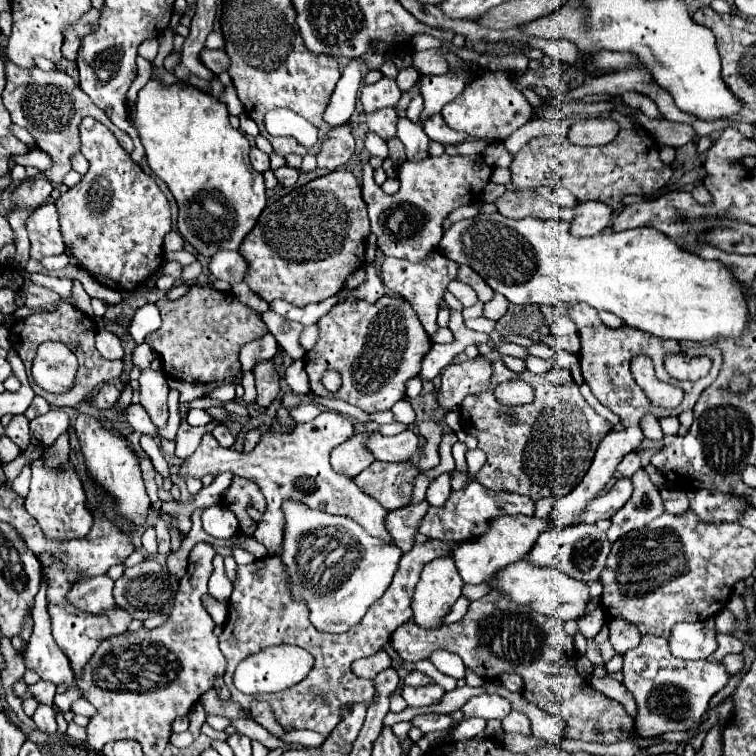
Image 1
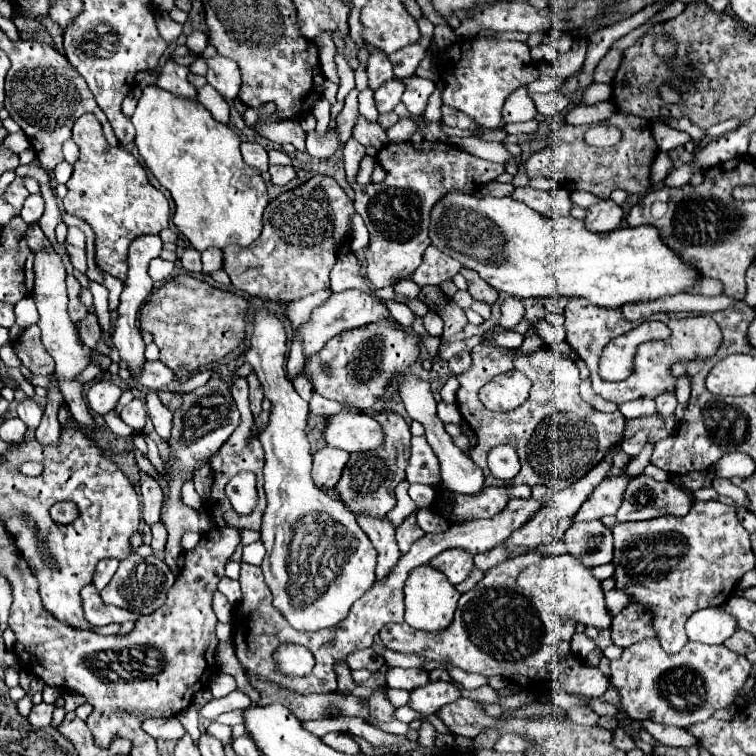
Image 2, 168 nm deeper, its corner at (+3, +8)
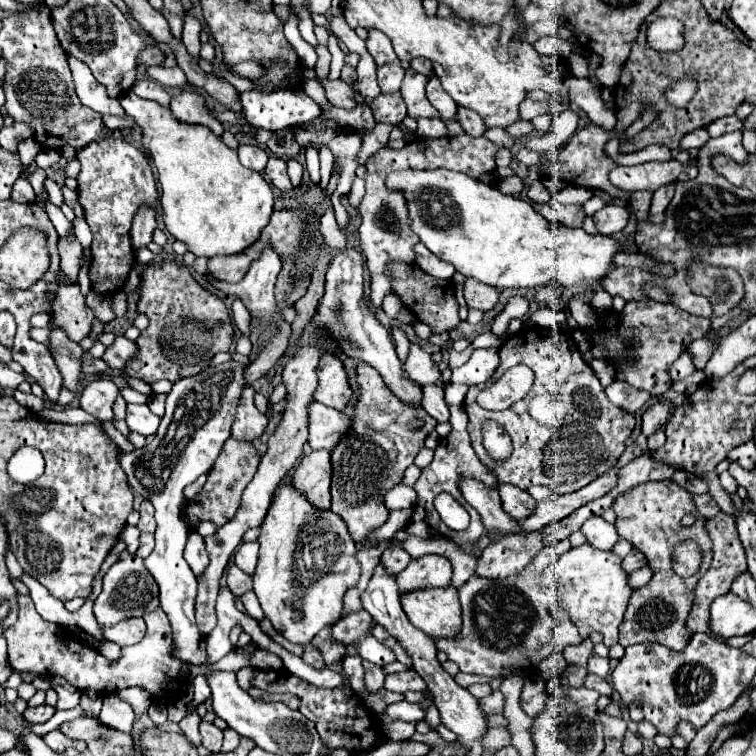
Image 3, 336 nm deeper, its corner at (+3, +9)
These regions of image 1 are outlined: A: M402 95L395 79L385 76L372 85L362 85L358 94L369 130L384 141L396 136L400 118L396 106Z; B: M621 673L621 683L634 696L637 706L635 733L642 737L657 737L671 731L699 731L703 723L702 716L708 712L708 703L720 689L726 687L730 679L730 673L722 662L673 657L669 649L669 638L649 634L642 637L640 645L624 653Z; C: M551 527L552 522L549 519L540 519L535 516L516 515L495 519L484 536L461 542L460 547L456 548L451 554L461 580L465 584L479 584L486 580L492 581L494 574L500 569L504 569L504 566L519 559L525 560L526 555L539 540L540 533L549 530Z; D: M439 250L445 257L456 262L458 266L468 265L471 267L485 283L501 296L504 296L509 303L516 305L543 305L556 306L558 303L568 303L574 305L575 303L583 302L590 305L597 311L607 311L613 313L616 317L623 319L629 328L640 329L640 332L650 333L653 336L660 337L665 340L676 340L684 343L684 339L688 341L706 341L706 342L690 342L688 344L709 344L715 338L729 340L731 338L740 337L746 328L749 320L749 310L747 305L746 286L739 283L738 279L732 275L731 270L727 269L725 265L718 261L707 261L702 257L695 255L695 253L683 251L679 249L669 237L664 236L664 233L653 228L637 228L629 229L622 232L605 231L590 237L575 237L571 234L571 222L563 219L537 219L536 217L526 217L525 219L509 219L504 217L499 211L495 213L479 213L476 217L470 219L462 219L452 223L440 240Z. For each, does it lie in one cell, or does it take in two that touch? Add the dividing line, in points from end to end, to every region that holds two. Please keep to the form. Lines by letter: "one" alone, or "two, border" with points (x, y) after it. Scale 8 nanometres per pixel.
A: two, border (395, 106), (378, 108), (366, 114)
B: one
C: one
D: one

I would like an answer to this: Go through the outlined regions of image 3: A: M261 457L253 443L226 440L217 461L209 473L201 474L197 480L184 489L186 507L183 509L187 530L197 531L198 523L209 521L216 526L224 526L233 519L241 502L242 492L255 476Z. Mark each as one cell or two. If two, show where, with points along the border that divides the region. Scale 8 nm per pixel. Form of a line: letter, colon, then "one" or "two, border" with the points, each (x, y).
A: two, border (208, 473), (199, 491), (190, 500), (186, 501)

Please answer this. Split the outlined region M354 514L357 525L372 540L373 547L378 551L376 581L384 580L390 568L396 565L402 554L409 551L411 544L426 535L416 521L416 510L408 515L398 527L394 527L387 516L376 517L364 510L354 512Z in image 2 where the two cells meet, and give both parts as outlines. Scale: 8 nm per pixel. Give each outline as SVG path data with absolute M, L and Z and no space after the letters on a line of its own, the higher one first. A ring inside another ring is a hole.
M364 510L354 514L357 525L372 540L373 547L378 551L376 581L384 580L390 568L393 568L402 556L396 541L396 527L387 519L387 516L376 517Z
M415 510L396 527L396 541L401 554L407 553L412 543L426 535L425 531L419 527L416 516L417 511Z

